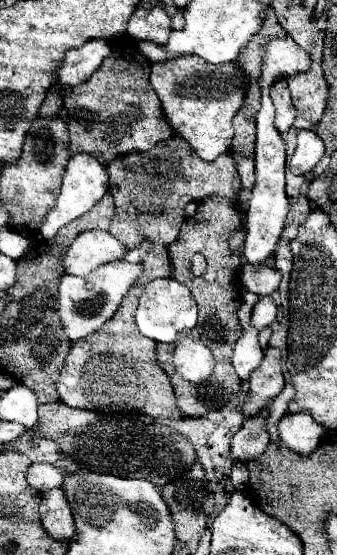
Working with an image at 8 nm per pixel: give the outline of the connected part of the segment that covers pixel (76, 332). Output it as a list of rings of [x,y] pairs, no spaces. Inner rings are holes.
[[[130,262],[98,266],[88,278],[64,274],[60,278],[60,286],[58,286],[58,316],[60,316],[64,334],[74,342],[74,340],[80,340],[80,338],[96,332],[106,320],[112,318],[112,314],[120,306],[122,298],[128,294],[128,290],[132,288],[132,284],[136,284],[136,280],[140,276],[142,276],[140,264],[130,264]],[[88,282],[92,284],[90,290],[86,288]]]

